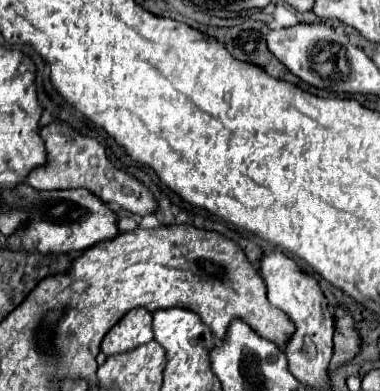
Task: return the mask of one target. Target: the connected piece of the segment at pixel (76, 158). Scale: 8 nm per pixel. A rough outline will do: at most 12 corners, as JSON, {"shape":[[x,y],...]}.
{"shape":[[65,122],[41,128],[47,162],[35,190],[85,188],[151,214],[153,194],[117,170],[103,146]]}

